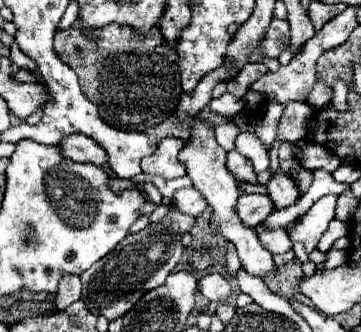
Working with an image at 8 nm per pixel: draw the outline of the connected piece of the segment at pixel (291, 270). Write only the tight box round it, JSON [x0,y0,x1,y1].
[262,258,312,306]

